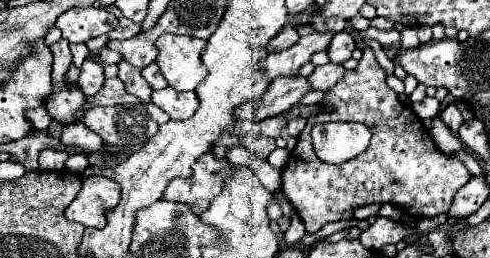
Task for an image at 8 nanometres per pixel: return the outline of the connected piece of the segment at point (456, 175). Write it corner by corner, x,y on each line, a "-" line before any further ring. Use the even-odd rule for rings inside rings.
365,46
363,58
359,60
359,66
353,72
345,72
341,84
335,84
331,90
327,90
325,100
321,102
327,106
327,112
307,120
305,130
297,138
297,146
291,152
289,162
283,168
281,190
285,192
287,200
293,204
297,214
301,216
307,234
317,234
329,222
353,220
355,208
365,206
365,204
373,204
373,202
381,202
381,204
389,202
389,204
401,206
407,214
411,214
415,218
419,218
421,214
423,216
437,216
437,214
443,214
449,210
449,204
451,204
455,192
465,182
469,182
471,172
467,170
467,166
457,156
443,154
435,146
435,142
431,140
429,132
419,122
419,118
415,116
411,106
399,102
399,96
385,84
385,78
387,78
387,74
377,64
371,46
-
319,122
361,122
361,124
365,124
373,134
367,152
361,152
357,158
347,160
343,164
327,164
327,162
319,160
319,156
315,154
313,144
311,144
311,128

